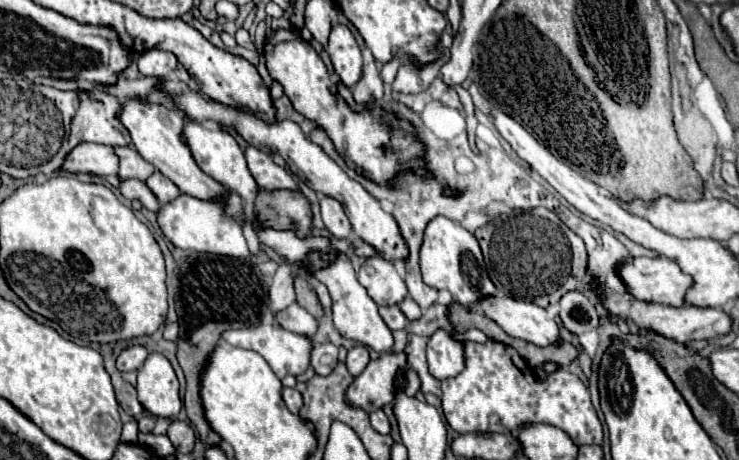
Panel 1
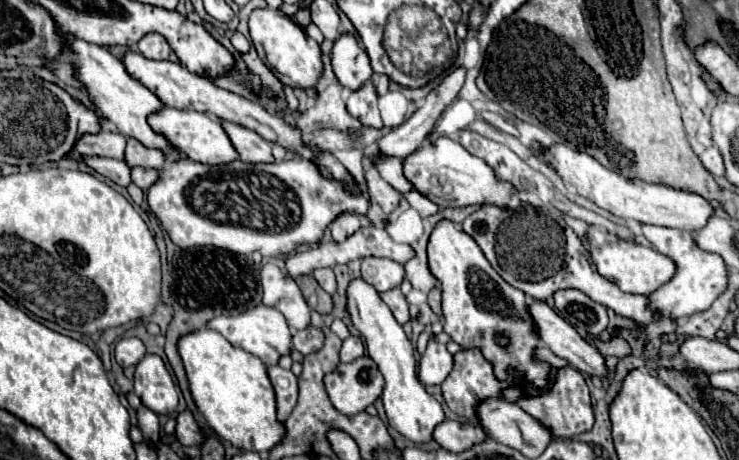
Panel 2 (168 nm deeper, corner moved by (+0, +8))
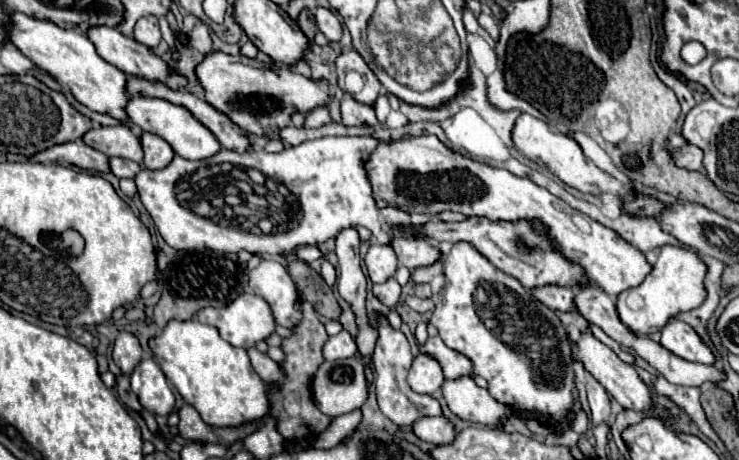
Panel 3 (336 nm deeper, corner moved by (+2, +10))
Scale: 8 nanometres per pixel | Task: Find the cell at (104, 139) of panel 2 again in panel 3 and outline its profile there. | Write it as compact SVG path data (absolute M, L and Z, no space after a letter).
M116 125L116 127L100 127L100 129L90 129L82 141L108 155L108 157L122 157L122 159L132 159L136 163L142 163L142 153L140 153L140 141L136 135L126 125Z

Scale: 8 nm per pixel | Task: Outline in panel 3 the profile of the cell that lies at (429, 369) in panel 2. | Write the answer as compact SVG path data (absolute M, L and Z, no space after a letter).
M426 353L416 355L416 359L410 367L410 373L408 373L408 383L416 393L432 395L444 383L440 363L434 357L426 355Z

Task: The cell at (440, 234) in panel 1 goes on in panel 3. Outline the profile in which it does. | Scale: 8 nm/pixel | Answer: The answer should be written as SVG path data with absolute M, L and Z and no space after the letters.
M466 241L454 243L444 255L444 277L446 283L436 297L436 309L430 319L430 323L436 325L440 339L474 363L472 373L488 381L488 391L500 403L538 417L548 417L548 421L564 421L574 401L574 371L568 333L564 331L558 315L540 303L532 291L526 291L520 281L496 269Z

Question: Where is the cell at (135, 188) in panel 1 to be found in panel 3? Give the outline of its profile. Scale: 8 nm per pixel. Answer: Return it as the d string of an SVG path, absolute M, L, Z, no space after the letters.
M82 139L56 145L56 149L48 149L44 153L36 153L34 159L40 163L62 163L62 165L68 163L86 171L110 173L110 159L104 153L84 145Z

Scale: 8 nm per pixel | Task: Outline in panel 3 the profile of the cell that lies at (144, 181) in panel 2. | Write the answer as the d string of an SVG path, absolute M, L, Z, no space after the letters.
M112 157L110 159L110 169L116 177L126 177L126 179L134 179L142 167L136 161L128 161L128 159L120 159L120 157Z

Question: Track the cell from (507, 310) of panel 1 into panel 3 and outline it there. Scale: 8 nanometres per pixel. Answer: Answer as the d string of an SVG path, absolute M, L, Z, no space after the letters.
M590 331L586 333L580 333L578 339L570 339L570 347L572 347L572 359L582 363L586 367L586 371L598 381L602 383L602 387L624 407L624 409L634 409L634 411L646 411L650 409L652 405L652 399L650 399L650 391L646 387L646 383L636 375L634 367L620 361L616 357L616 353L606 347L604 343L600 343Z

